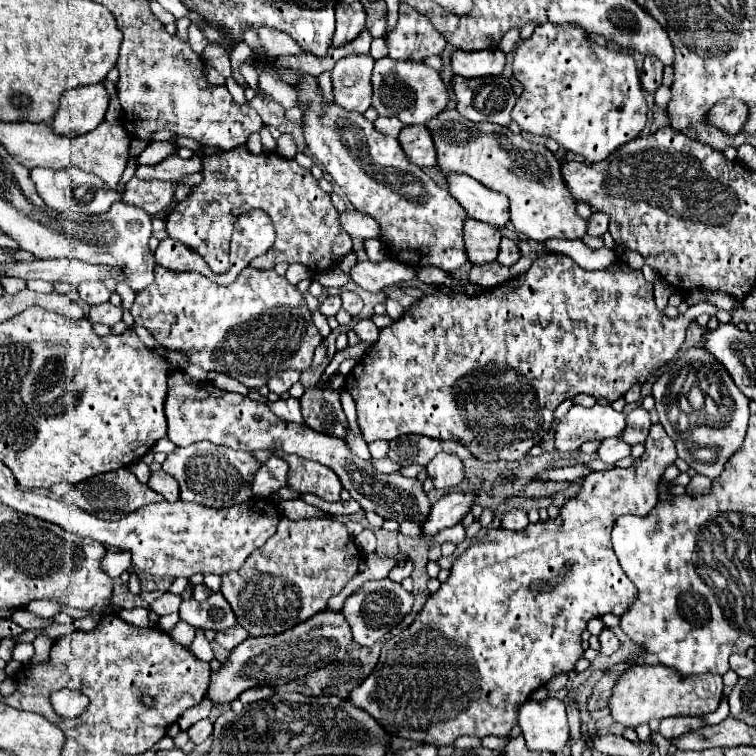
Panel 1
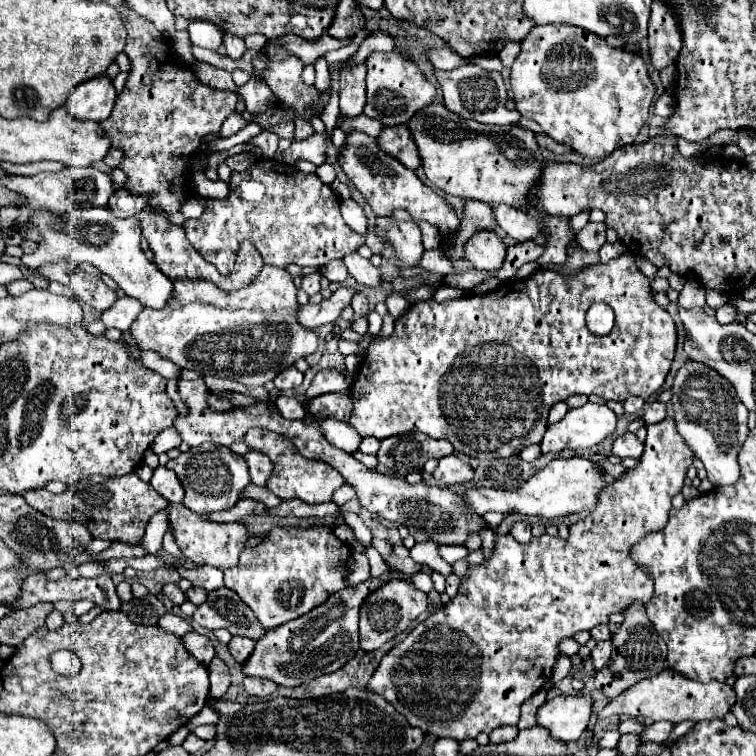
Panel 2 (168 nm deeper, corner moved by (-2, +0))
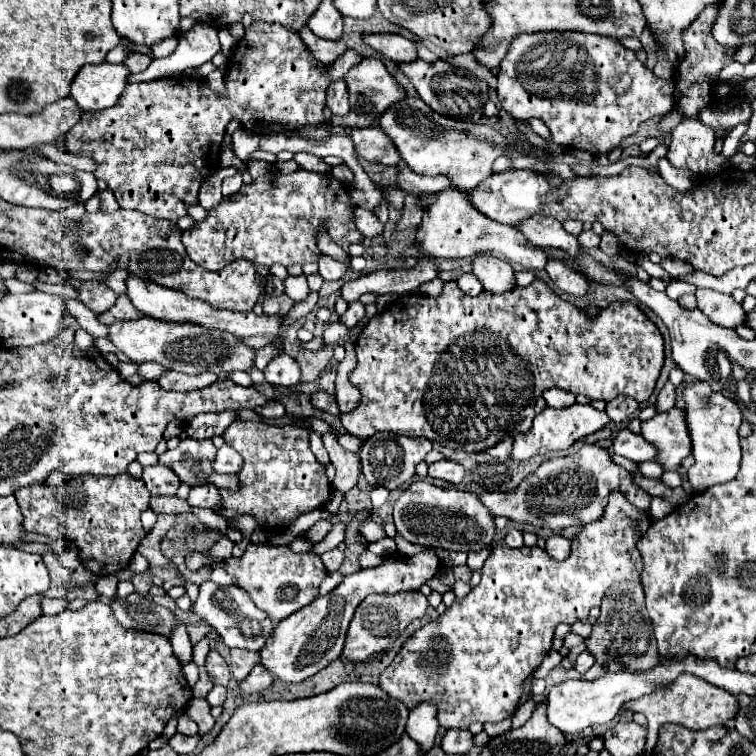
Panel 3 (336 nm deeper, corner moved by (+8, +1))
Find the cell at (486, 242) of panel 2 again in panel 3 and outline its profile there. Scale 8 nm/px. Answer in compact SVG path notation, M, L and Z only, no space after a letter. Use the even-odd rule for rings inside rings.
M478 253L472 261L472 273L478 277L478 281L484 285L490 293L504 293L514 289L514 269L506 259Z

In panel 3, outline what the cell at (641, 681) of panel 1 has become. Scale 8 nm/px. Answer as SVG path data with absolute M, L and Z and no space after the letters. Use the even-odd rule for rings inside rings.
M684 673L678 677L678 681L672 681L670 685L656 689L654 693L642 695L630 703L624 705L624 709L632 713L644 713L648 719L648 734L644 747L646 754L651 754L658 741L659 729L664 723L676 723L688 729L706 729L712 725L724 725L728 719L732 719L738 711L738 699L732 693L726 693L724 689L718 689L716 685L710 685L708 681L702 681L700 677Z

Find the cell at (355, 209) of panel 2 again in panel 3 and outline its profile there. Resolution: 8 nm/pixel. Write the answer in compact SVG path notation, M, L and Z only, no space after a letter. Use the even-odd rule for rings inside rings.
M354 207L354 209L352 209L352 217L354 217L356 229L358 229L364 237L376 237L376 235L382 235L384 225L378 221L376 215L364 211L362 207Z

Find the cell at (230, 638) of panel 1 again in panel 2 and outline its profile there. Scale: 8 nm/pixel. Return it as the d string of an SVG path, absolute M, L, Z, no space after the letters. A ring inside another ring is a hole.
M234 636L228 646L230 646L230 652L232 652L232 656L236 658L236 662L244 664L244 662L250 658L250 654L252 654L254 644L256 644L256 642L252 642L250 638L236 638L236 636Z

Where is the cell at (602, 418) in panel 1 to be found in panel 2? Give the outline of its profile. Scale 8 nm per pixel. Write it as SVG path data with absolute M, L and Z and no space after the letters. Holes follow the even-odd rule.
M588 402L582 408L570 408L566 416L550 424L542 442L540 452L562 452L564 448L592 448L616 430L616 414L604 404Z

